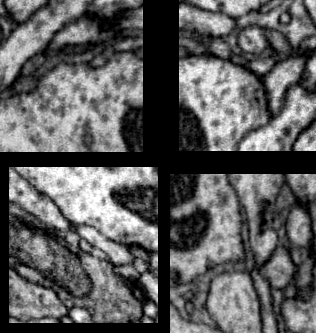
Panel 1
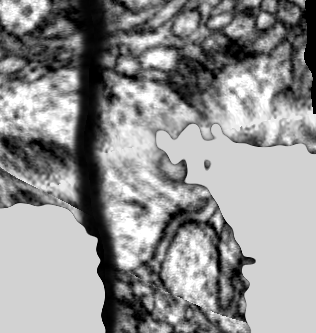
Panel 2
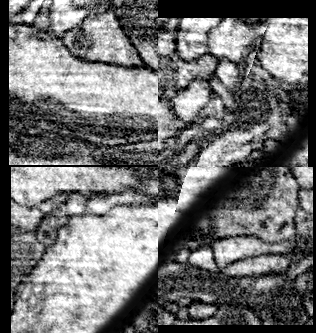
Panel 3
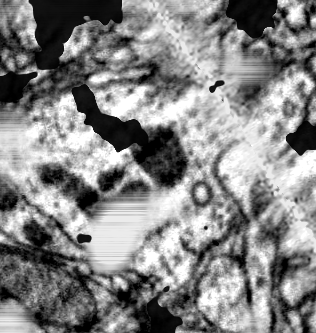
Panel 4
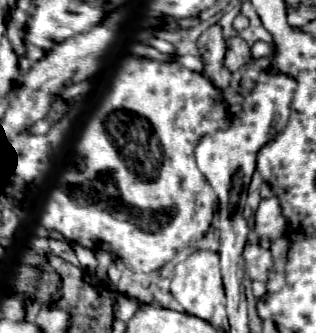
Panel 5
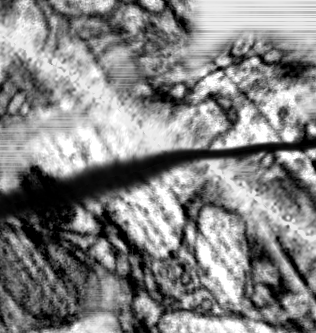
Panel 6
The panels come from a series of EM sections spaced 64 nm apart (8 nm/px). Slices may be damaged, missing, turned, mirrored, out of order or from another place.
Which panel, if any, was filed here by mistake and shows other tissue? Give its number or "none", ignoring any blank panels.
3

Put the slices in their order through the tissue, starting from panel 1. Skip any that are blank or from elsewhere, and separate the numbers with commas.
1, 5, 4, 2, 6

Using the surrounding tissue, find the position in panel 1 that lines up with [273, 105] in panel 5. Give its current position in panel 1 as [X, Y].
[313, 97]

